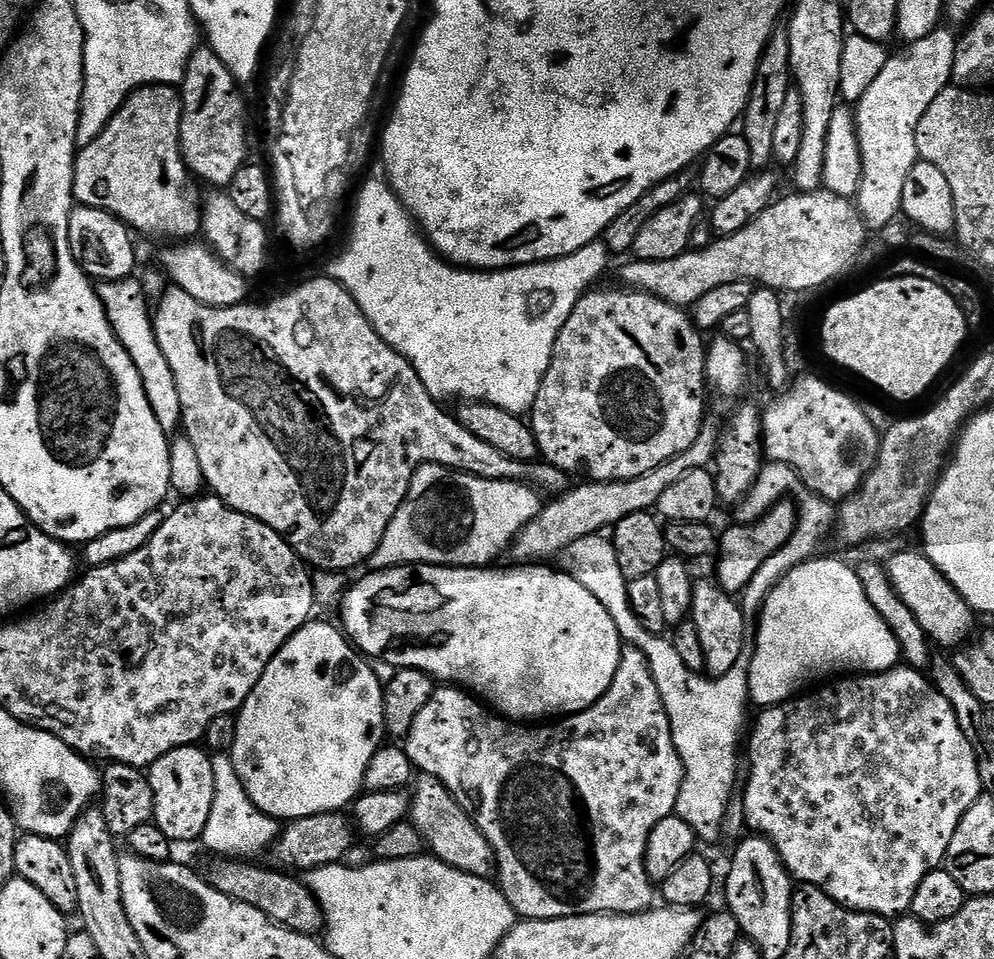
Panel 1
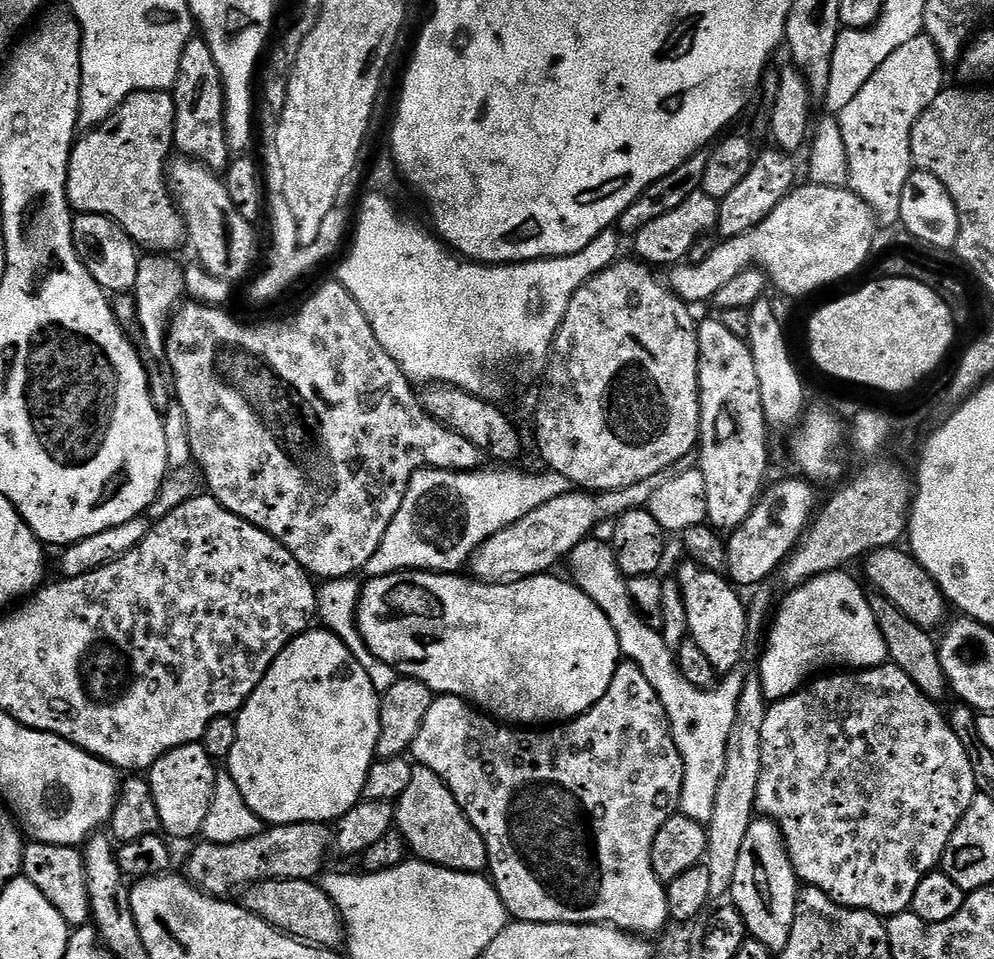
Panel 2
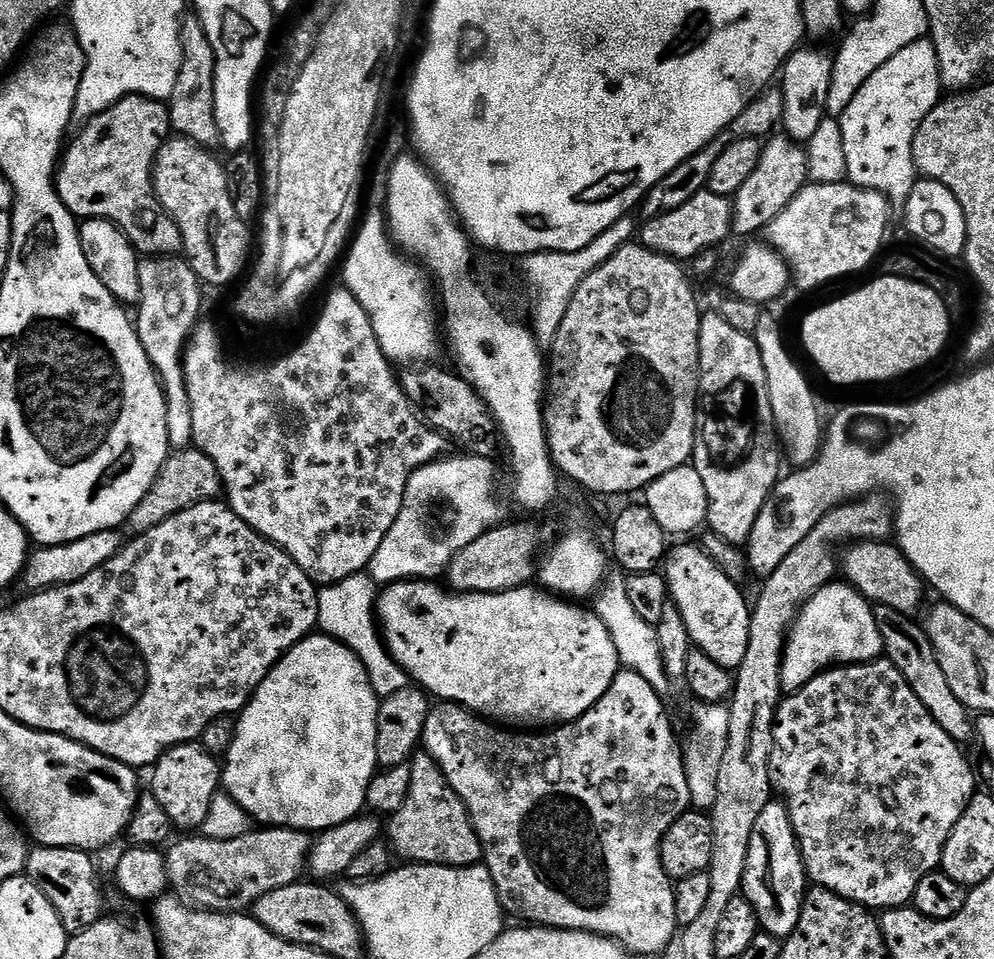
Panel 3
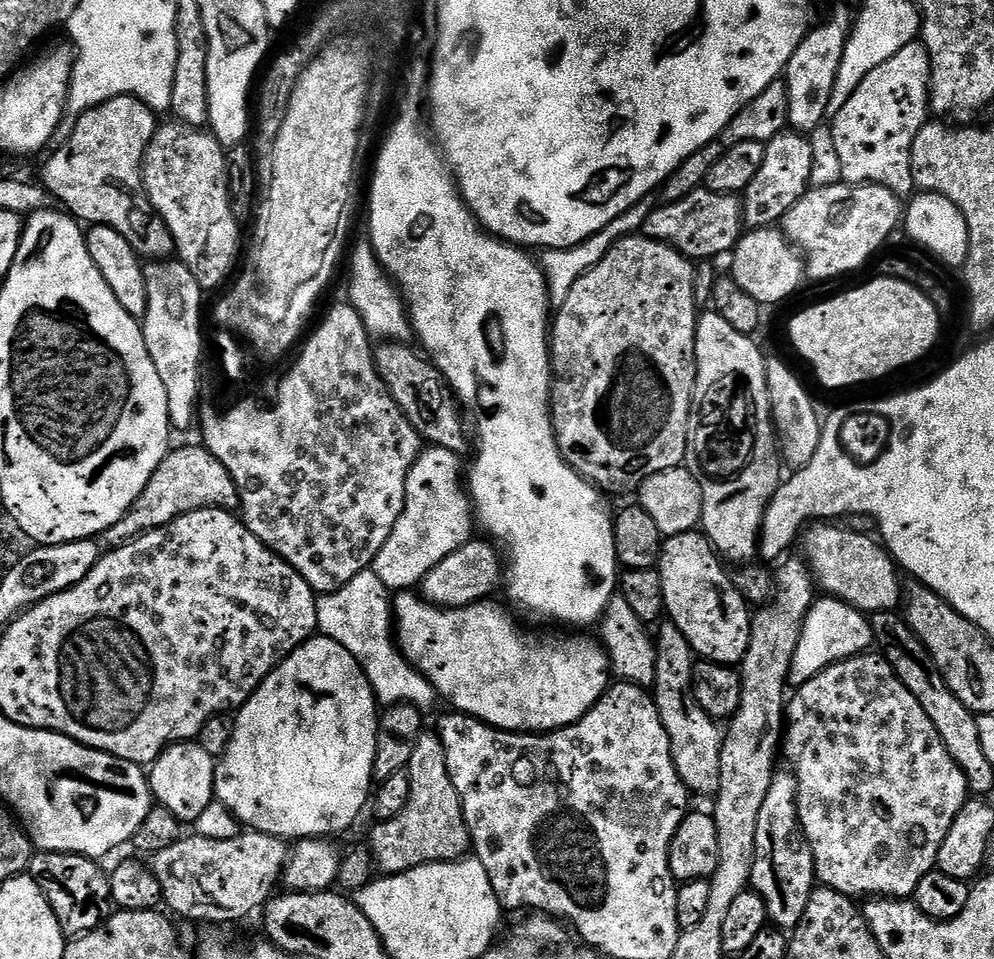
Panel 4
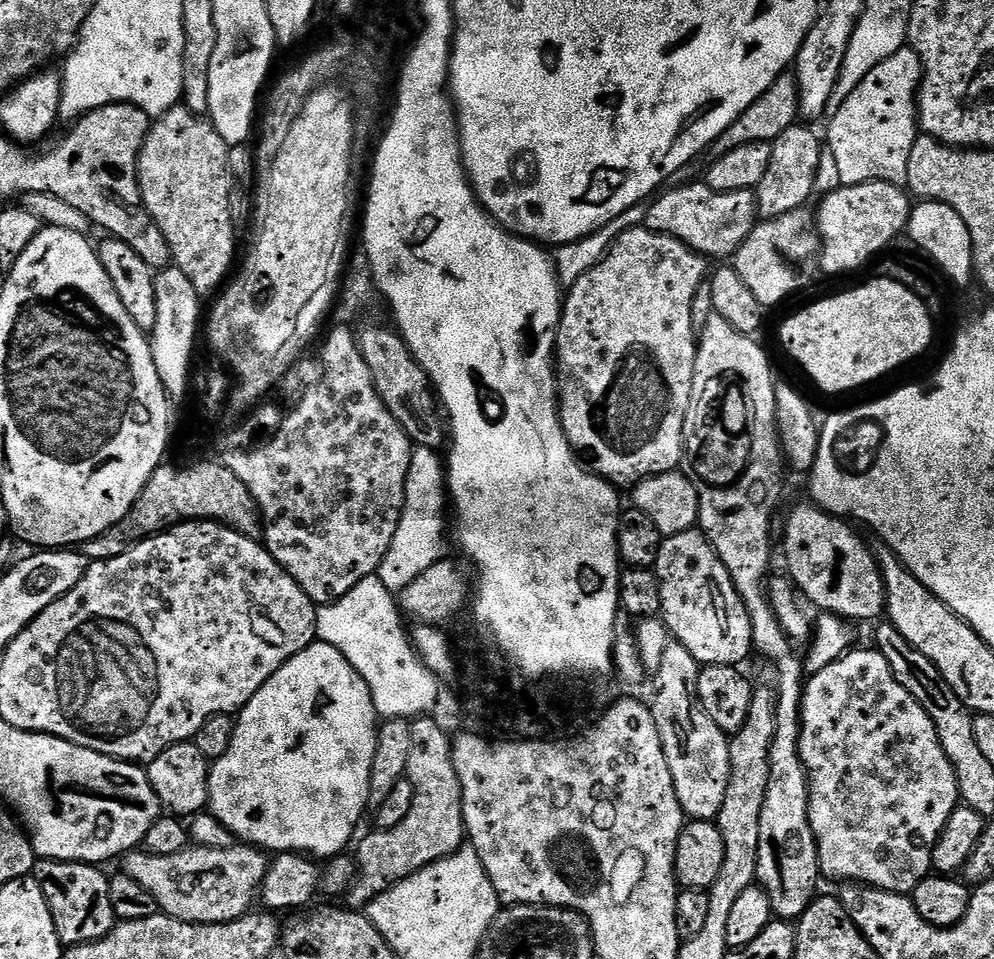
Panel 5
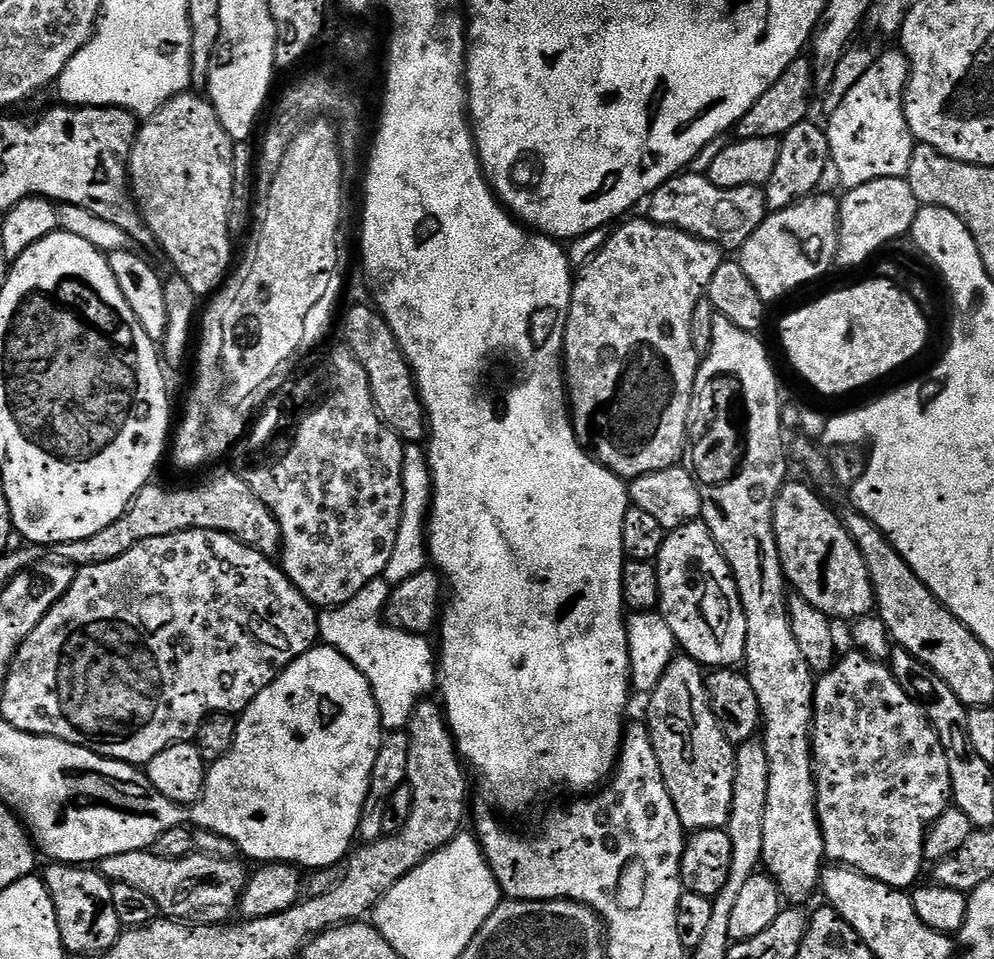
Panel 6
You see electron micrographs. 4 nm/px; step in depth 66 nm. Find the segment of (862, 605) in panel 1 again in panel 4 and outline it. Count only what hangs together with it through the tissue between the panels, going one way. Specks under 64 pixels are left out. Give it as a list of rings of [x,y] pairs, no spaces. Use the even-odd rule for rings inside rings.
[[[832,596],[817,599],[808,609],[804,623],[800,625],[798,646],[794,650],[794,658],[788,671],[789,685],[799,686],[810,682],[810,678],[832,664],[865,655],[873,644],[872,621],[865,613]]]

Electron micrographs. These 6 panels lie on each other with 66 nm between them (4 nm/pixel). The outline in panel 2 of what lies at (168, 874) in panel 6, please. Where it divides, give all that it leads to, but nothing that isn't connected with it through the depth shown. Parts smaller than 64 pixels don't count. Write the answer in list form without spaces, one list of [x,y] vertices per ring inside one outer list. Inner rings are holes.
[[[278,824],[265,827],[257,836],[251,836],[242,842],[233,844],[200,842],[200,845],[188,856],[186,876],[195,888],[205,892],[207,896],[232,898],[235,897],[235,892],[236,895],[243,893],[244,889],[249,888],[251,884],[263,880],[315,881],[321,875],[320,867],[328,860],[328,851],[331,853],[333,848],[334,832],[328,824]]]

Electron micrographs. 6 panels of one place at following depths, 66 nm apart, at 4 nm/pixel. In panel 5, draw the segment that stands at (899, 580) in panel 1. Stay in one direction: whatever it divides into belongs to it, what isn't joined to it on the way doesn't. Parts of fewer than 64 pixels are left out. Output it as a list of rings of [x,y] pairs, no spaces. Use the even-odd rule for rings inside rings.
[[[811,502],[798,505],[784,524],[786,572],[821,613],[843,616],[849,622],[876,622],[886,612],[880,563],[873,549],[864,545],[863,538],[851,526]]]

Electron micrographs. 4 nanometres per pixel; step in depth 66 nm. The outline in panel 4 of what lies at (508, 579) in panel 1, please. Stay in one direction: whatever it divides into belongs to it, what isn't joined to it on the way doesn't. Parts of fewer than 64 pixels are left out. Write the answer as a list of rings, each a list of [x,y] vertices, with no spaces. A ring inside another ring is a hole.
[[[404,590],[399,593],[400,597],[394,600],[394,635],[397,644],[400,645],[400,652],[408,661],[431,682],[436,691],[437,697],[441,701],[449,700],[451,707],[458,712],[465,712],[468,716],[473,716],[476,720],[481,720],[491,728],[500,728],[503,732],[522,732],[525,734],[543,734],[545,732],[556,732],[560,728],[570,726],[574,722],[582,719],[590,709],[599,702],[601,696],[610,687],[610,665],[608,654],[604,650],[603,643],[591,640],[588,636],[544,636],[541,640],[534,637],[524,637],[520,633],[520,628],[516,625],[516,620],[504,608],[499,608],[493,602],[481,602],[471,604],[465,608],[435,608],[432,604],[427,604],[423,596],[412,590]]]

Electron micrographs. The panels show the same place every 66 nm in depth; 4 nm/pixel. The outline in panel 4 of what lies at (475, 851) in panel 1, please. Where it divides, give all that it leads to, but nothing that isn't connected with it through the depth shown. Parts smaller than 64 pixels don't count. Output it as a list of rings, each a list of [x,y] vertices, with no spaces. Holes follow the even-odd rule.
[[[425,730],[414,742],[414,754],[406,769],[410,778],[410,802],[398,818],[373,823],[366,843],[381,873],[396,876],[427,864],[453,864],[469,855],[472,839],[466,826],[462,802],[446,766],[446,754],[435,731]]]

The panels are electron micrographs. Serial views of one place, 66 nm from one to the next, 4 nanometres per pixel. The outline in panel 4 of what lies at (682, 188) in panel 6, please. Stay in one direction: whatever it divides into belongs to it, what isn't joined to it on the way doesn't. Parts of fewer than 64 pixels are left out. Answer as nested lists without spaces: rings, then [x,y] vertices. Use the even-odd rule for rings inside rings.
[[[708,187],[686,194],[678,202],[661,203],[646,218],[643,235],[668,244],[693,262],[712,260],[715,256],[727,257],[735,248],[744,228],[742,200],[739,195],[727,196],[712,192]]]

